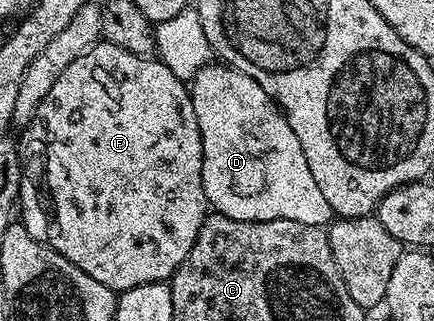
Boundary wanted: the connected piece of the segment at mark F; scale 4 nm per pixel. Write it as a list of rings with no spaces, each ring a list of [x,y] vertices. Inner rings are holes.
[[[98,41],[91,50],[83,53],[83,57],[75,57],[75,61],[71,61],[71,65],[59,73],[59,81],[51,85],[51,93],[47,93],[39,105],[31,131],[37,134],[38,141],[45,146],[43,180],[49,186],[49,199],[53,202],[53,223],[57,228],[54,229],[53,236],[49,237],[49,215],[45,212],[44,205],[22,202],[19,207],[19,222],[27,229],[27,233],[36,239],[47,240],[50,247],[71,261],[71,265],[79,265],[87,277],[95,277],[99,285],[107,285],[107,289],[115,293],[135,289],[135,285],[172,280],[179,265],[183,265],[187,253],[191,253],[191,245],[195,245],[195,237],[205,223],[207,214],[203,189],[203,141],[199,133],[199,121],[195,121],[193,96],[186,80],[175,77],[175,73],[171,73],[171,69],[167,69],[167,65],[156,57],[136,55],[127,49],[119,49],[119,45]]]

